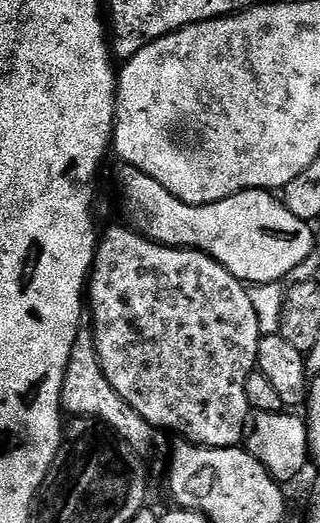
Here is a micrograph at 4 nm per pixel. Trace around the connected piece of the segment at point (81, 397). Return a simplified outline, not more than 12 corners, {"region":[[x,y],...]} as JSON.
{"region":[[80,329],[63,381],[63,408],[98,420],[140,456],[156,427],[113,392]]}

